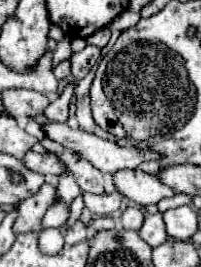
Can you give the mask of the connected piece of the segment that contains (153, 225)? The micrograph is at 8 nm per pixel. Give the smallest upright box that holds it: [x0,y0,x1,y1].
[140,213,168,247]

